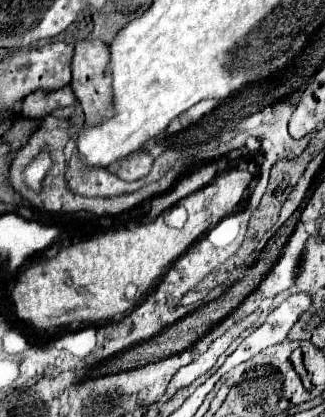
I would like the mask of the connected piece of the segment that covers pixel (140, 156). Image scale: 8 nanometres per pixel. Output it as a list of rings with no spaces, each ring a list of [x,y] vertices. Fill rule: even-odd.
[[[137,151],[137,155],[121,159],[119,165],[121,165],[119,171],[117,171],[119,179],[123,179],[123,181],[137,181],[137,179],[143,179],[151,171],[153,157],[149,153],[145,153],[145,151]]]

